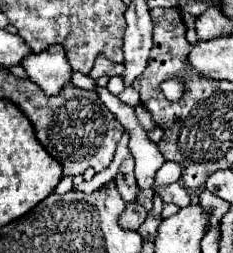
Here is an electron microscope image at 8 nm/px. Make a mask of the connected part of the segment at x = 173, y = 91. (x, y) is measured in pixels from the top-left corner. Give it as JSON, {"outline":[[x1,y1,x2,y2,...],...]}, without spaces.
{"outline":[[165,80,165,82,161,84,161,88,163,88,165,98,169,98,171,102,179,100,181,94,183,94,183,84,181,84,181,80]]}

